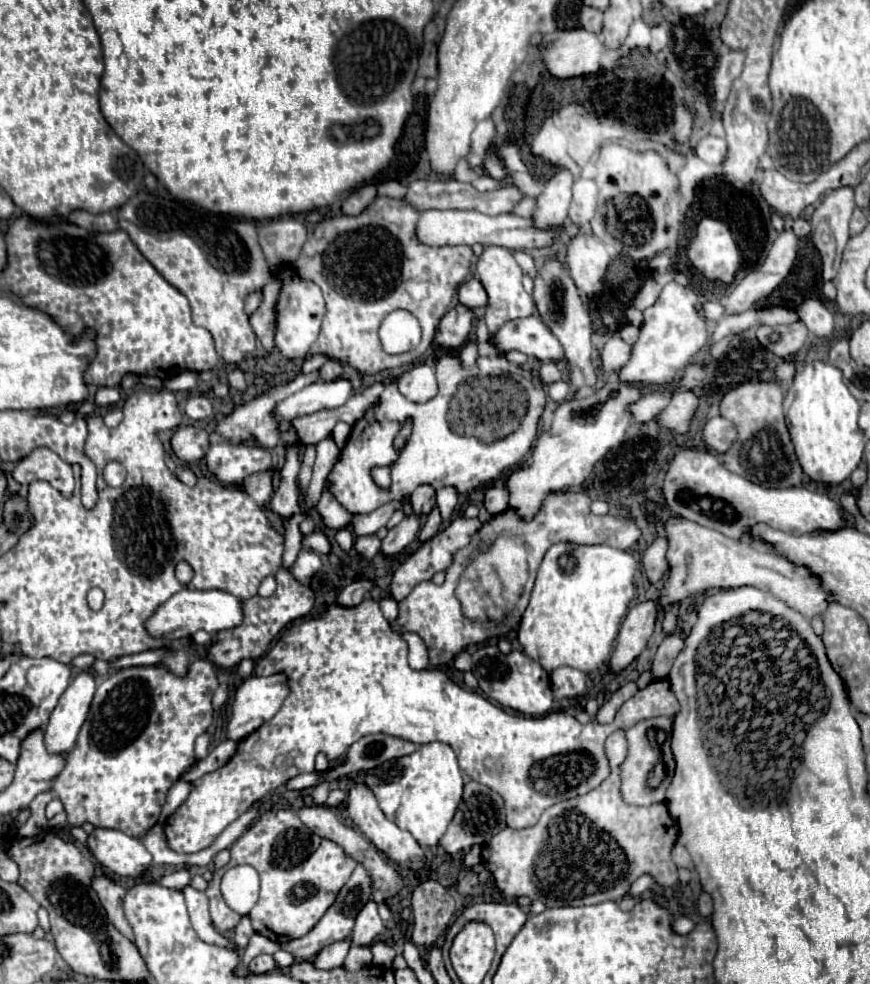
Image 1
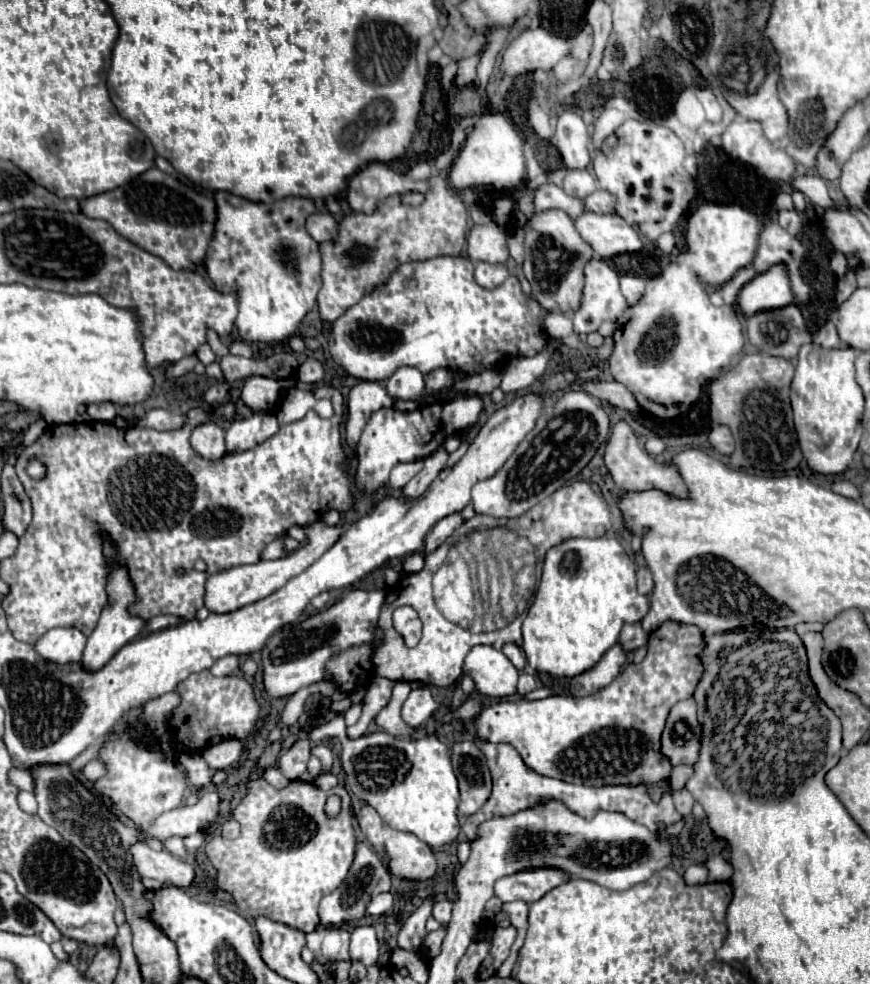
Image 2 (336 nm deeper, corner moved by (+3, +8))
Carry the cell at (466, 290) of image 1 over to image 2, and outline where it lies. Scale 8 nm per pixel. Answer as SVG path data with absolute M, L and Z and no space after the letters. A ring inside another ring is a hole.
M478 262L476 264L476 282L484 288L496 288L498 284L502 284L510 272L506 268L506 264L488 264L488 262Z

